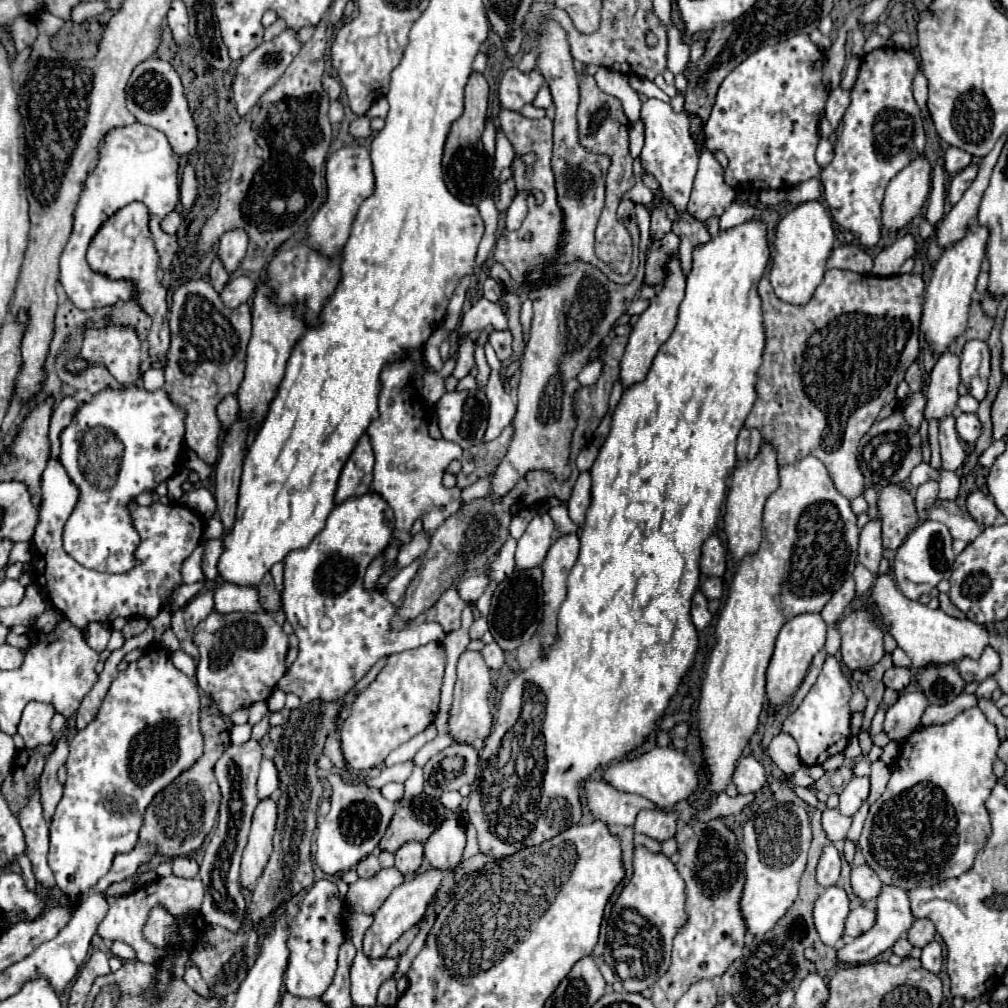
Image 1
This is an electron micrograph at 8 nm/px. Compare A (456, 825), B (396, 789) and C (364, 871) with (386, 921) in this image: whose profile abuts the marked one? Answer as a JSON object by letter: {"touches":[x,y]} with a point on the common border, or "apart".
{"A":{"touches":[435,868]},"B":"apart","C":"apart"}

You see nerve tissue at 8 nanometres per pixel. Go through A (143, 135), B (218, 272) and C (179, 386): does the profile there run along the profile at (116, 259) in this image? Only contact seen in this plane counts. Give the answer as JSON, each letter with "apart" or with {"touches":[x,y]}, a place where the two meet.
{"A":{"touches":[150,237]},"B":"apart","C":{"touches":[170,334]}}

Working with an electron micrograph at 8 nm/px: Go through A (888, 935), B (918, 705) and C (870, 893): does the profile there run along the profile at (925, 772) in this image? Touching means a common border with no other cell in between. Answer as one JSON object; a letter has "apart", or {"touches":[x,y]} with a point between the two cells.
{"A":{"touches":[896,886]},"B":{"touches":[911,733]},"C":{"touches":[875,873]}}

